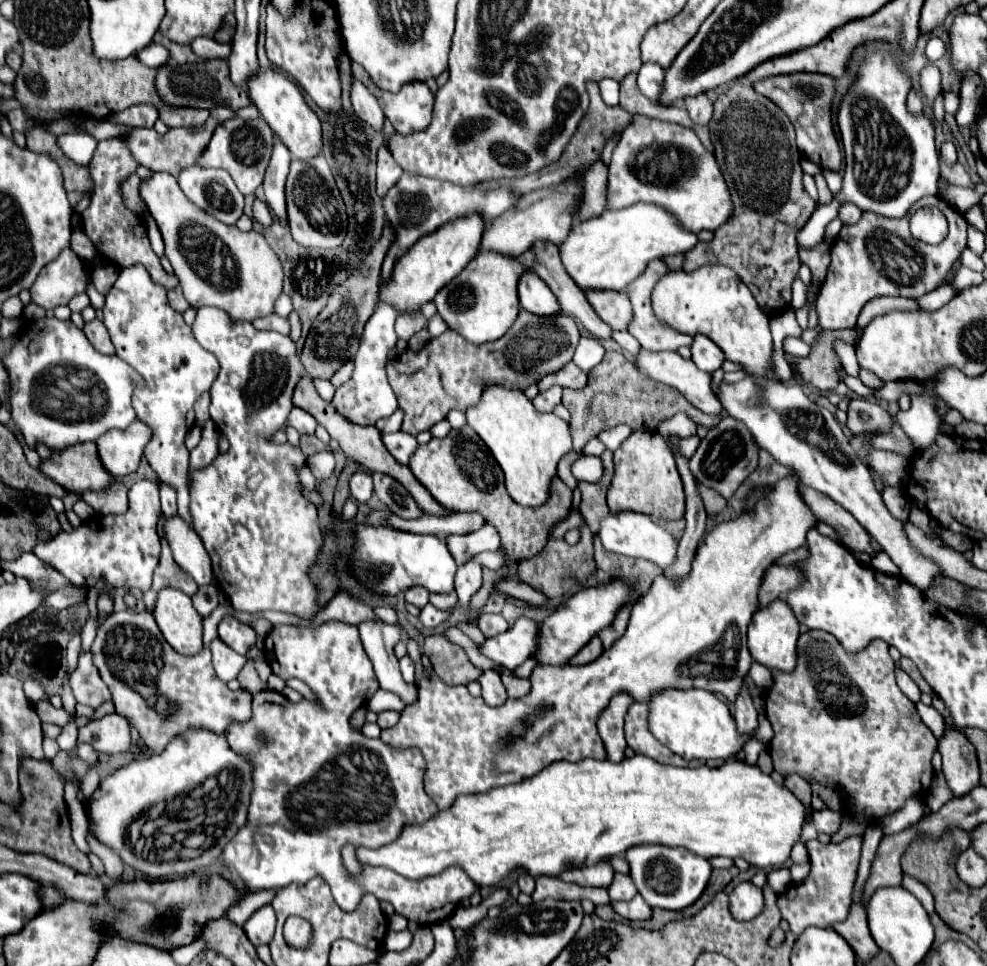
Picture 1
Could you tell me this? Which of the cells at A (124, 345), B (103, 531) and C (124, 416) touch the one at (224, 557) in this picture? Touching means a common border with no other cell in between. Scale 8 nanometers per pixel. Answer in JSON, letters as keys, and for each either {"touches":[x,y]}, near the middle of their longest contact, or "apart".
{"A":{"touches":[207,350]},"B":"apart","C":"apart"}

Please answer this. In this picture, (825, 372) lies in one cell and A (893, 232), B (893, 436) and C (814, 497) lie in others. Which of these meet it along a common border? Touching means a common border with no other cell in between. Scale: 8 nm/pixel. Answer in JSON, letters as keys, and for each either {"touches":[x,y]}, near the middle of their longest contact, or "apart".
{"A":{"touches":[840,329]},"B":"apart","C":"apart"}

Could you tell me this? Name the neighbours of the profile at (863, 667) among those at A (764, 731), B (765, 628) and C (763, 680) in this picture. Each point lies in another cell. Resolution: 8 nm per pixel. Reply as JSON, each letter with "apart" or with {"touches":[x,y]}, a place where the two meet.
{"A":{"touches":[771,727]},"B":{"touches":[796,659]},"C":{"touches":[772,682]}}

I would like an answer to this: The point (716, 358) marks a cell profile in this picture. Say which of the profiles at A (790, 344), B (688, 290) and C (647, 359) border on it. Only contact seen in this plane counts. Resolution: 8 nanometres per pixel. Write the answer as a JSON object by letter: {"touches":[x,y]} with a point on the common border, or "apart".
{"A":"apart","B":{"touches":[713,342]},"C":{"touches":[699,367]}}

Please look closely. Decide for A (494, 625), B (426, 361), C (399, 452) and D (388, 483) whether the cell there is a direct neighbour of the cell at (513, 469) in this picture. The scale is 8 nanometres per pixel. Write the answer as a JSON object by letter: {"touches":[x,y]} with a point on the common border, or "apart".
{"A":"apart","B":{"touches":[493,384]},"C":"apart","D":"apart"}

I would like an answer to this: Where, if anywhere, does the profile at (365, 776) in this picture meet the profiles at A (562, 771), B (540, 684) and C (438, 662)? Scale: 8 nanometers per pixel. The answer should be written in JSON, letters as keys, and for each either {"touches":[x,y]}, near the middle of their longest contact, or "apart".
{"A":{"touches":[423,877]},"B":{"touches":[424,773]},"C":"apart"}

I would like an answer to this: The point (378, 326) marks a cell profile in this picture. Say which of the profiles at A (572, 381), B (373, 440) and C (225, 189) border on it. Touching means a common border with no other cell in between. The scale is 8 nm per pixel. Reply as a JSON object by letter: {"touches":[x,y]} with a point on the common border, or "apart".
{"A":"apart","B":{"touches":[347,419]},"C":"apart"}

